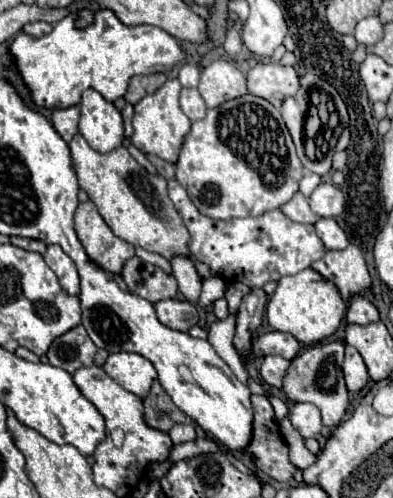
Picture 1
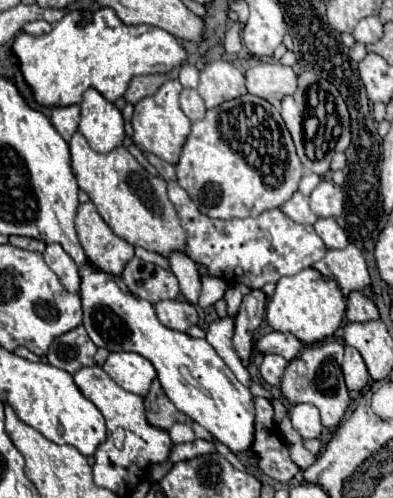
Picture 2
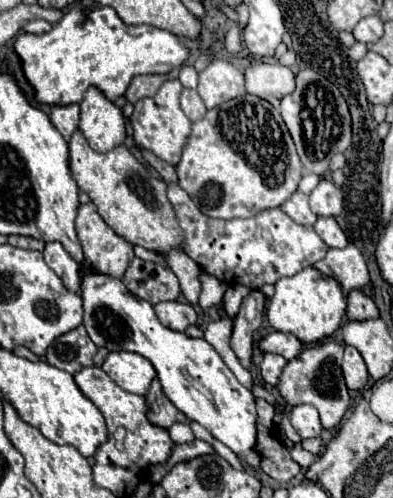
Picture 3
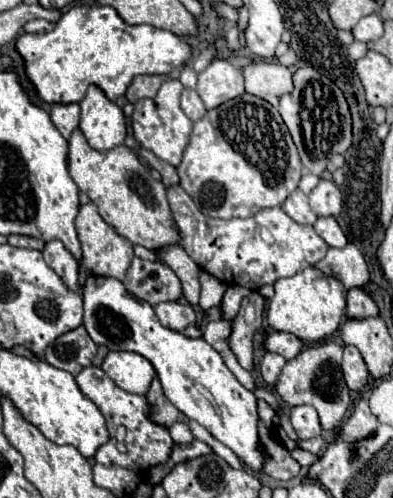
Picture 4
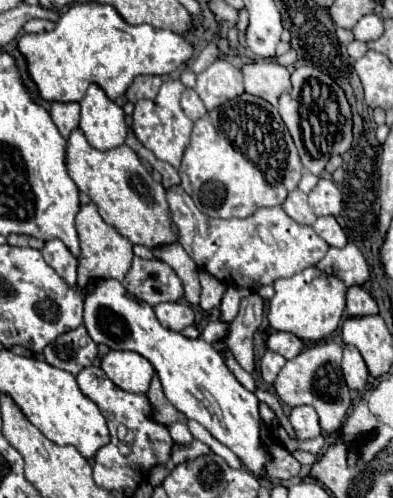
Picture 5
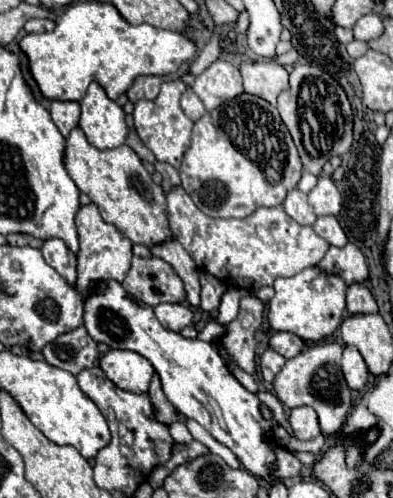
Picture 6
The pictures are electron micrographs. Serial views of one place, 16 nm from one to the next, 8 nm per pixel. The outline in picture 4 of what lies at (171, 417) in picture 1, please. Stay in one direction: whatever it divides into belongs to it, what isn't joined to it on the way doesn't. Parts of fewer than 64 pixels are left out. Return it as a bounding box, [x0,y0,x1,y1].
[146,376,188,428]

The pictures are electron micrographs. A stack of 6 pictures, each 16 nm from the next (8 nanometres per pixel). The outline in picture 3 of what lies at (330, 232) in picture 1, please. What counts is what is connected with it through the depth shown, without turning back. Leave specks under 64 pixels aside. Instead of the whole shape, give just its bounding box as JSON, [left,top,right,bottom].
[314,218,348,248]

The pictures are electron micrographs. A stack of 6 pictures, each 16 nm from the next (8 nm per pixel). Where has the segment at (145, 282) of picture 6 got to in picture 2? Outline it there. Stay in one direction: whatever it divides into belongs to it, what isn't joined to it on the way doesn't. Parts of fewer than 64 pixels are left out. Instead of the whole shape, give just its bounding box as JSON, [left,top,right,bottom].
[122,258,180,304]

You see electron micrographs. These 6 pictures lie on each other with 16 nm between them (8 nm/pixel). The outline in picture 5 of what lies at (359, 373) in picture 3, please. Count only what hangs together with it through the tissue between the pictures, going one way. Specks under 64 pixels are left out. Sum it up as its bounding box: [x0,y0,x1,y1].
[342,346,368,390]

